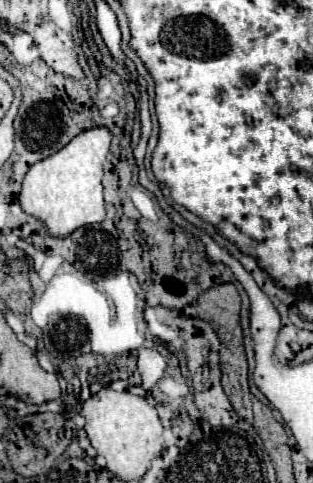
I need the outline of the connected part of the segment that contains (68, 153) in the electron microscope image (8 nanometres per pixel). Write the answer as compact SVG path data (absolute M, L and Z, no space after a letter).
M92 127L76 135L64 149L34 163L20 191L20 207L42 219L52 235L70 235L78 227L102 223L106 217L102 197L102 165L110 151L112 133L108 127Z

